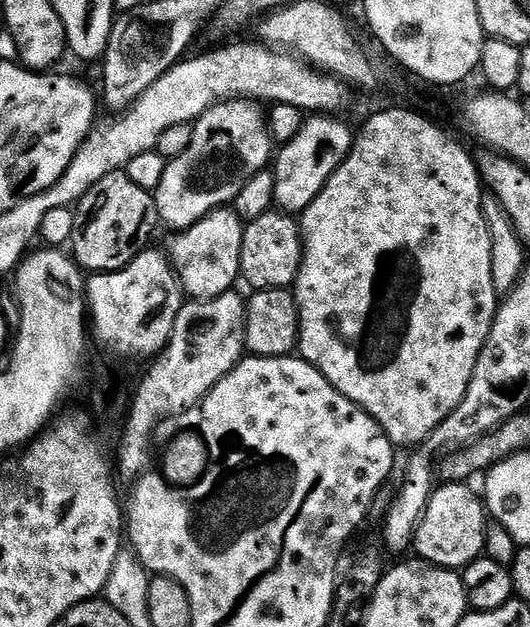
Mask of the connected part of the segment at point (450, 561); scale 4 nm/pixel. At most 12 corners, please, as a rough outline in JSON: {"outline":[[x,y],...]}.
{"outline":[[465,483],[432,490],[411,546],[461,571],[486,552],[487,510]]}

